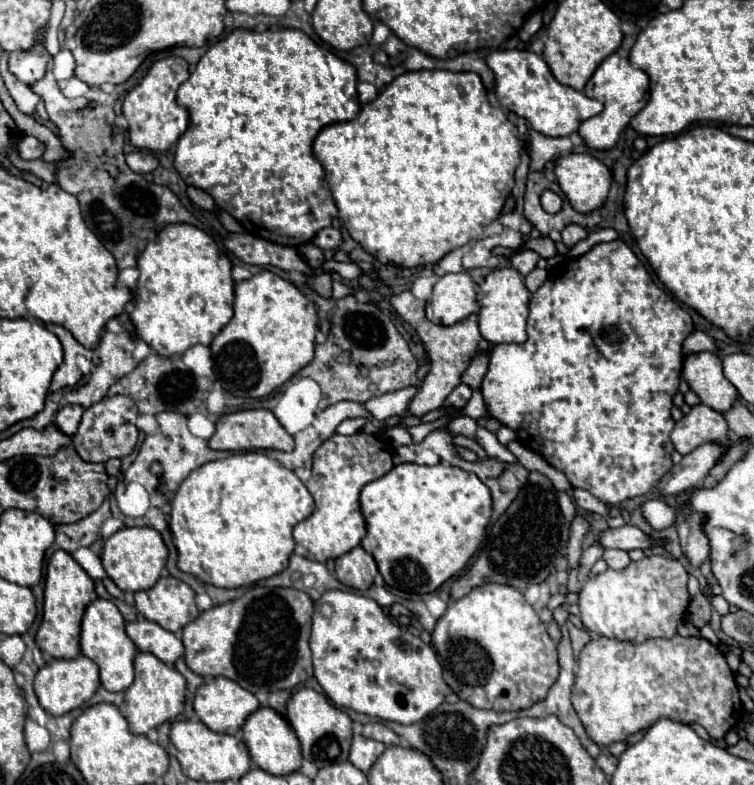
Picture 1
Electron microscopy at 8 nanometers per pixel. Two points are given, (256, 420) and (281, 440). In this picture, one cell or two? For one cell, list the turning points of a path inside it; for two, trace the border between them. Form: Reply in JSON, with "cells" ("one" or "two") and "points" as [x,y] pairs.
{"cells":"one","points":[[267,438]]}

